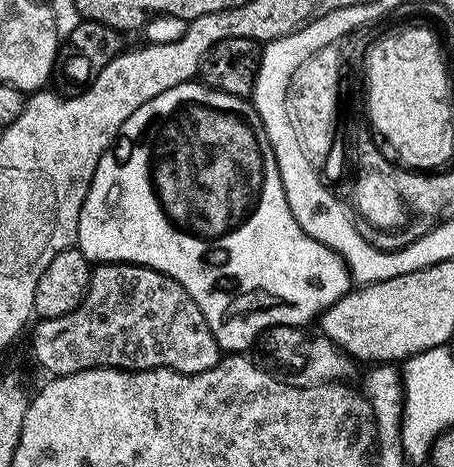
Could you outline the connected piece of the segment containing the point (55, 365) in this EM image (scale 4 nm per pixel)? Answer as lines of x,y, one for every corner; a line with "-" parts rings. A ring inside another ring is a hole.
97,264
90,275
82,303
66,315
39,318
31,326
31,331
32,353
37,363
52,377
87,369
173,369
179,373
201,373
214,368
222,356
219,343
214,339
198,303
190,299
186,287
145,265

